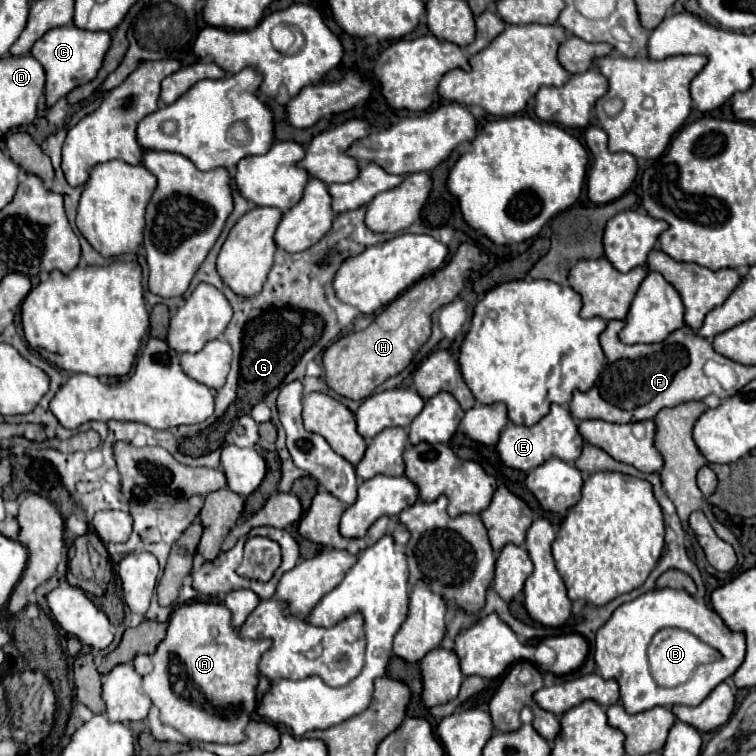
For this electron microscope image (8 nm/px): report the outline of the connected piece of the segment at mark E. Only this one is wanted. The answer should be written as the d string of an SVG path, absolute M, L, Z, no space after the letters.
M554 403L550 407L550 413L546 417L542 417L532 427L512 425L510 423L502 431L500 441L496 445L496 451L498 451L498 455L500 455L500 459L502 459L502 463L506 467L512 467L512 469L518 469L518 471L528 471L528 469L538 467L540 463L544 463L550 457L558 457L558 459L562 459L566 463L574 463L580 457L582 445L584 445L584 439L580 437L576 421L572 419L572 415L568 413L566 407Z

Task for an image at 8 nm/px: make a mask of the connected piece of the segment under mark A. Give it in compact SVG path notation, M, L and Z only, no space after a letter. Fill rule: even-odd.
M188 603L176 607L170 615L166 637L152 655L154 669L142 677L142 689L150 697L152 705L160 709L160 719L192 741L240 743L244 741L246 725L256 711L258 661L272 643L268 643L268 639L242 639L230 625L230 617L230 611L220 603Z

